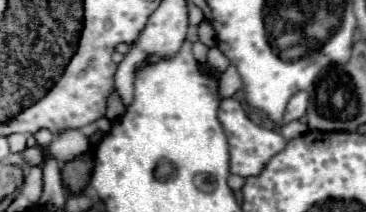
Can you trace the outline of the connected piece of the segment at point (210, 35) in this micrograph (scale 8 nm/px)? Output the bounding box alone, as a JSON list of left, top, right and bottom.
[199,22,217,48]

